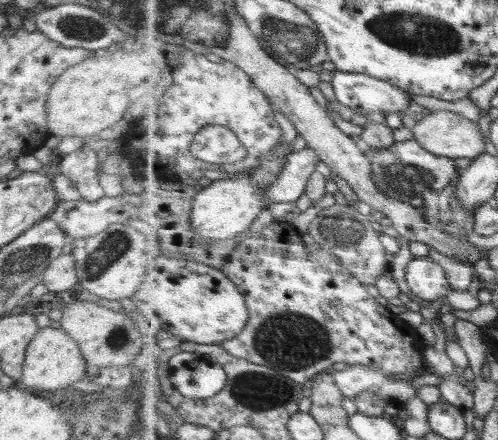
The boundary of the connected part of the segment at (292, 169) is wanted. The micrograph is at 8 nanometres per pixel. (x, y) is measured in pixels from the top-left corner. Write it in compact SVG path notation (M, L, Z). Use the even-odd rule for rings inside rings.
M306 147L300 152L292 152L280 177L271 185L265 195L267 205L295 203L307 193L310 178L318 169L321 157L313 148Z

